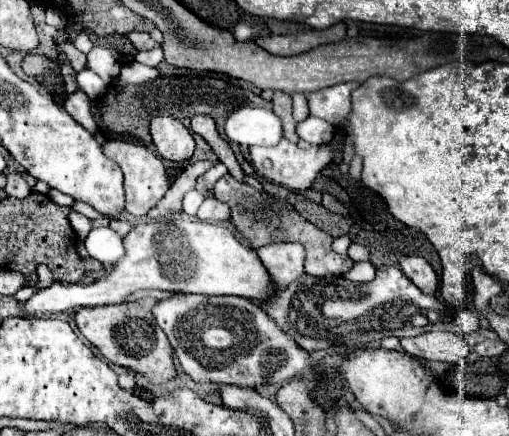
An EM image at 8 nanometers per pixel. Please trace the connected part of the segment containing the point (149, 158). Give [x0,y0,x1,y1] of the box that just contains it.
[102,139,170,215]

